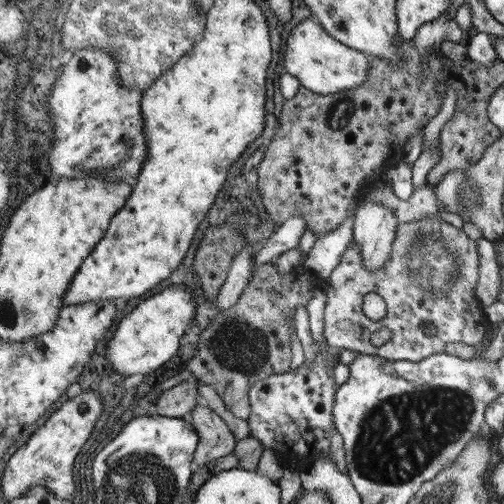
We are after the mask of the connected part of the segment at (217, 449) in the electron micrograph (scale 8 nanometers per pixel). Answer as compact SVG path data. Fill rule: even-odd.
M195 406L187 418L189 422L193 422L199 434L199 444L193 454L193 460L195 464L199 464L199 468L207 466L211 460L233 454L237 444L235 436L211 408Z

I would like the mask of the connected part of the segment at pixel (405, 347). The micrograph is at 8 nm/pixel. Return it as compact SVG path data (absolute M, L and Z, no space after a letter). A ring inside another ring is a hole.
M425 216L417 222L399 222L397 234L393 240L393 250L389 256L389 262L377 270L371 270L365 264L361 248L353 248L353 242L343 252L339 264L331 270L331 276L327 278L327 298L325 298L325 312L323 312L323 336L329 342L331 348L347 348L355 350L359 354L375 352L387 360L409 360L419 362L429 356L437 356L445 352L451 344L469 344L469 346L481 346L485 344L485 336L491 330L491 320L485 314L485 306L475 298L475 286L479 278L479 252L477 244L469 240L461 228L455 228L449 224L449 220L441 220L441 216ZM365 294L379 294L387 304L387 314L383 320L373 322L363 316L363 298ZM387 328L391 332L391 338L379 346L373 348L369 344L369 336L379 330Z

